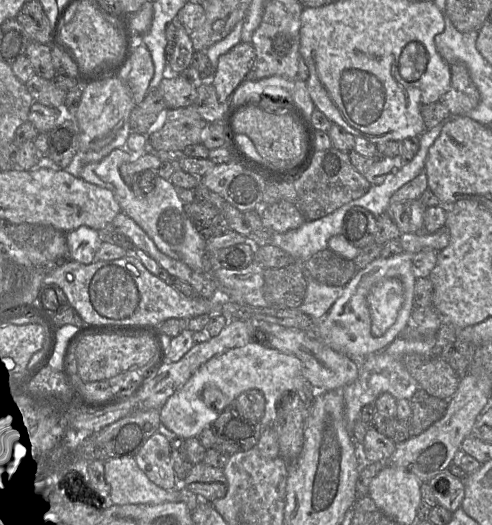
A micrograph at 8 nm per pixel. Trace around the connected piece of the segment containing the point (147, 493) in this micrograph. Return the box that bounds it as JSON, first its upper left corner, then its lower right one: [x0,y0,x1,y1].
[104,456,179,505]

